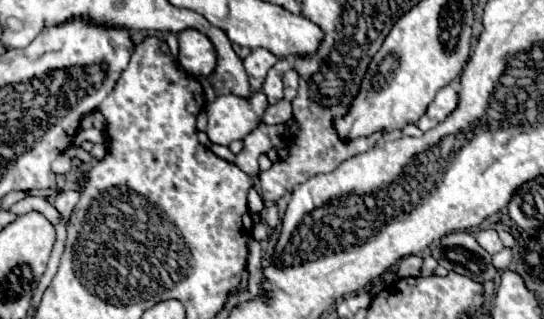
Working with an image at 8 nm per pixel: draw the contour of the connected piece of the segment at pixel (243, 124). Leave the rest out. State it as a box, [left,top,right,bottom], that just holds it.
[206,92,268,146]

